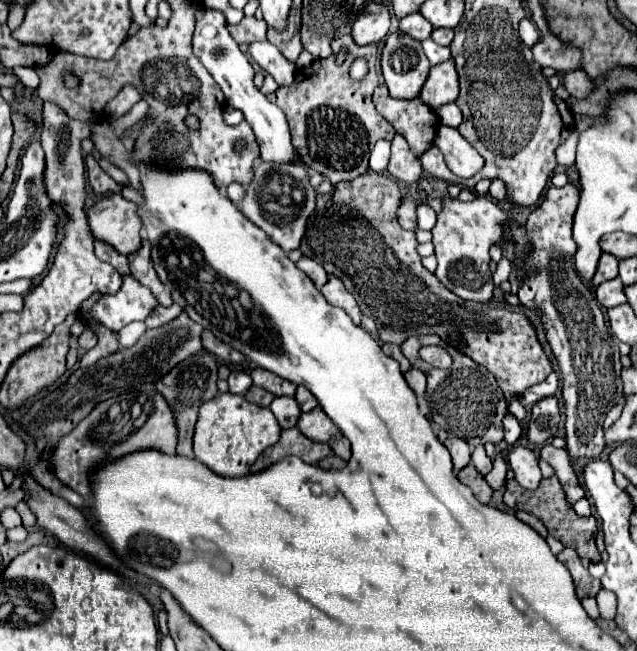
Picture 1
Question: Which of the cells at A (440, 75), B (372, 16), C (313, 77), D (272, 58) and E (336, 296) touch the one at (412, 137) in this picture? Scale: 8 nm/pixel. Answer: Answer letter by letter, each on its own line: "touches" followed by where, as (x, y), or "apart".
A: touches (427, 104)
B: apart
C: touches (378, 111)
D: apart
E: apart

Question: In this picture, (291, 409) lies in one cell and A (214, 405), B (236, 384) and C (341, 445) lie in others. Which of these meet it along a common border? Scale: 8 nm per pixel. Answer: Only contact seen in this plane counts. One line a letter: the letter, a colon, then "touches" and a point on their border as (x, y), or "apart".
A: touches (278, 422)
B: apart
C: apart

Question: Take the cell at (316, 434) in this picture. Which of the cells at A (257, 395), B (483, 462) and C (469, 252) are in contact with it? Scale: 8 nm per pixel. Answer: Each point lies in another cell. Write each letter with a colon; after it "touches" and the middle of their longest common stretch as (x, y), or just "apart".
A: apart
B: apart
C: apart

